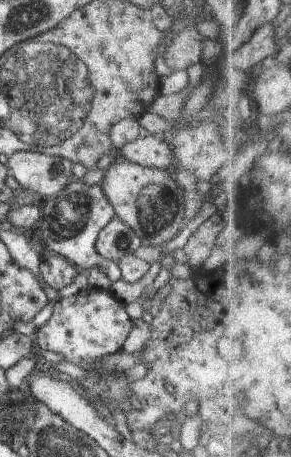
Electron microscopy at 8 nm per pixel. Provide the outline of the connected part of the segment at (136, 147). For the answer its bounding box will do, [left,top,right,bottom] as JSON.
[117,135,174,170]

